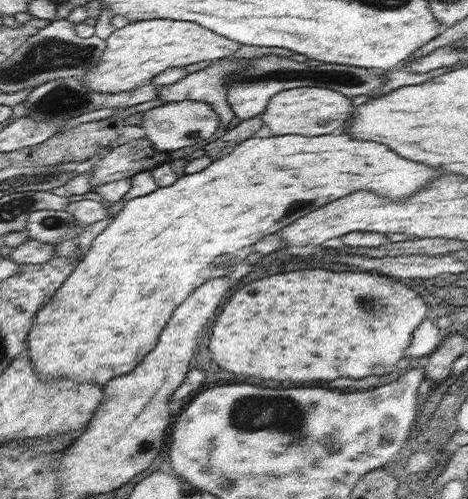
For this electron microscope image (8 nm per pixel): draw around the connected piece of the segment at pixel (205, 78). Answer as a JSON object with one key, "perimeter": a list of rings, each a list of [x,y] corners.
{"perimeter":[[[218,59],[194,74],[187,74],[178,82],[159,88],[159,98],[165,102],[182,100],[204,101],[218,113],[221,124],[228,125],[235,112],[227,107],[227,88],[233,72],[247,66],[248,59]]]}

